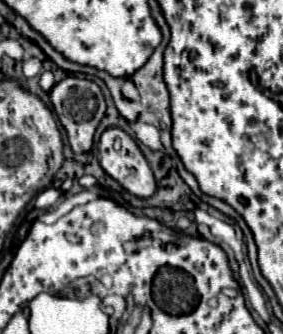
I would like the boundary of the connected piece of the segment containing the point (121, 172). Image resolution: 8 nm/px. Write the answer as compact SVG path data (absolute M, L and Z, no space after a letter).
M109 127L99 141L99 163L121 187L137 197L151 197L157 189L153 171L133 141L123 129Z

